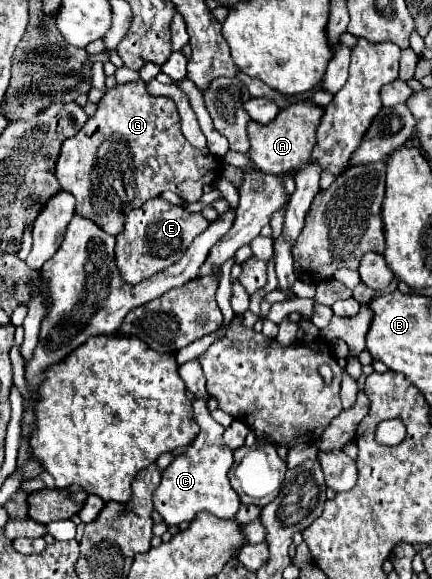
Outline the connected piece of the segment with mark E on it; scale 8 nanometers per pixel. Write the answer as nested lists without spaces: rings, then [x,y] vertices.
[[[160,197],[150,199],[144,203],[144,207],[126,217],[124,231],[116,235],[116,265],[122,279],[136,285],[142,279],[148,279],[152,273],[164,271],[184,255],[192,239],[206,227],[208,221],[202,217],[202,213],[190,213],[188,209],[172,205]]]

